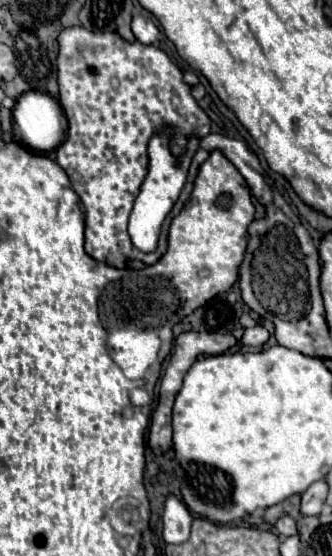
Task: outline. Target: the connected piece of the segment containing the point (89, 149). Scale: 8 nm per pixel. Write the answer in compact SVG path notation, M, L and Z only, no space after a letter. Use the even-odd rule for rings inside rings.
M81 26L65 28L59 38L57 52L57 82L59 82L59 102L65 110L69 128L67 138L57 148L57 162L67 172L75 192L77 192L83 208L85 208L85 250L91 258L99 262L107 262L109 266L123 268L127 258L137 258L143 264L153 264L163 254L163 246L155 252L141 252L133 246L127 234L129 212L133 208L139 186L147 174L147 142L149 138L161 130L161 126L173 126L177 136L173 138L171 152L185 152L187 136L207 136L209 134L209 118L199 108L197 100L191 96L191 86L183 80L181 70L171 62L171 58L155 46L141 46L139 42L129 44L119 40L117 32L105 34L101 42L95 40L93 32L87 32ZM117 40L121 48L117 52L103 50L105 44Z

